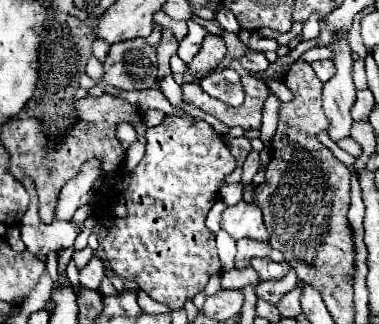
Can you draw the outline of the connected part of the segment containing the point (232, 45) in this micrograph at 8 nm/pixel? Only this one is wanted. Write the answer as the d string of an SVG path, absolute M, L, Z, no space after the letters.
M223 28L223 32L221 32L221 36L223 36L223 40L225 40L225 44L227 44L227 54L221 64L215 68L215 70L224 70L229 67L229 64L233 60L237 60L243 52L247 52L247 48L239 42L239 38L237 38L237 34L233 34L233 32L227 32L225 28Z

